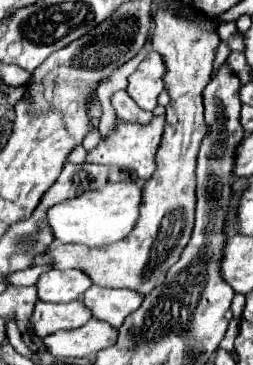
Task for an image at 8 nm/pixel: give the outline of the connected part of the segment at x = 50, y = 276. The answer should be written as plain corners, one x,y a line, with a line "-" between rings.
48,270
36,282
38,300
42,302
72,302
90,286
90,278
80,270

